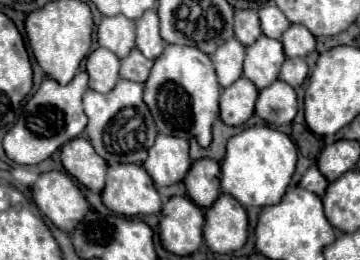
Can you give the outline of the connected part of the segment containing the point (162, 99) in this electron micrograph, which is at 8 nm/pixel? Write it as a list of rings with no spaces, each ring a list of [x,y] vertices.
[[[167,44],[163,54],[155,60],[151,76],[145,82],[145,104],[149,106],[157,132],[169,136],[197,138],[201,146],[211,144],[211,126],[219,116],[219,92],[211,58],[195,46]]]

